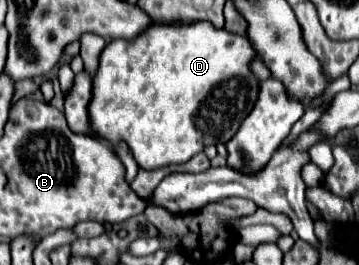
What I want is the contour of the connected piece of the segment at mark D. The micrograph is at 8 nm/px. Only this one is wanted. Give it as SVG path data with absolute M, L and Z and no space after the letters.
M211 22L183 24L183 28L171 28L171 24L151 24L143 36L135 40L111 40L105 44L99 60L99 70L93 78L93 100L89 104L91 126L97 136L109 144L125 140L133 152L133 158L141 168L153 170L169 164L183 164L191 156L203 152L207 146L223 142L227 144L247 118L259 96L259 78L251 72L255 50L241 34L215 28Z

